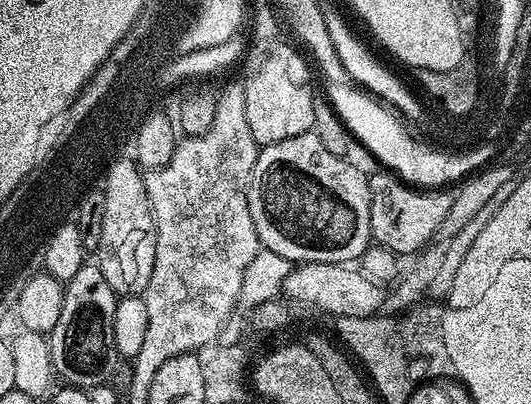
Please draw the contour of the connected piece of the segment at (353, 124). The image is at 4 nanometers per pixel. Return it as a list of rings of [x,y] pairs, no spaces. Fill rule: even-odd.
[[[328,82],[327,95],[329,103],[337,111],[342,122],[351,130],[351,134],[355,134],[357,141],[367,146],[369,153],[381,161],[386,169],[392,170],[410,185],[449,186],[445,184],[451,183],[452,180],[460,181],[484,169],[490,163],[485,156],[491,161],[494,159],[489,152],[473,152],[469,160],[449,160],[449,156],[444,156],[441,150],[436,147],[428,148],[427,145],[420,144],[415,137],[409,136],[408,130],[400,124],[401,120],[380,99],[374,98],[368,91],[352,83]]]

